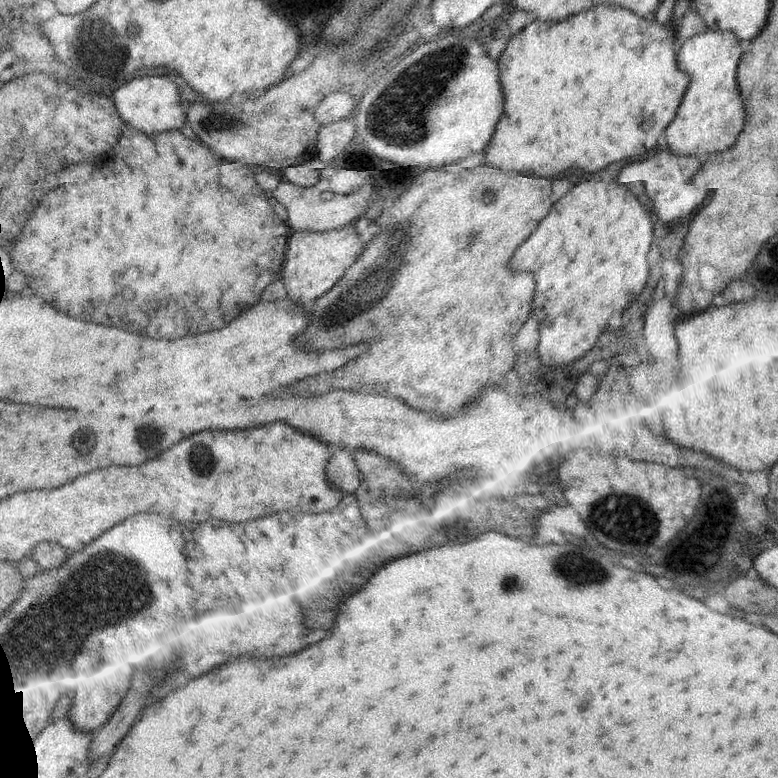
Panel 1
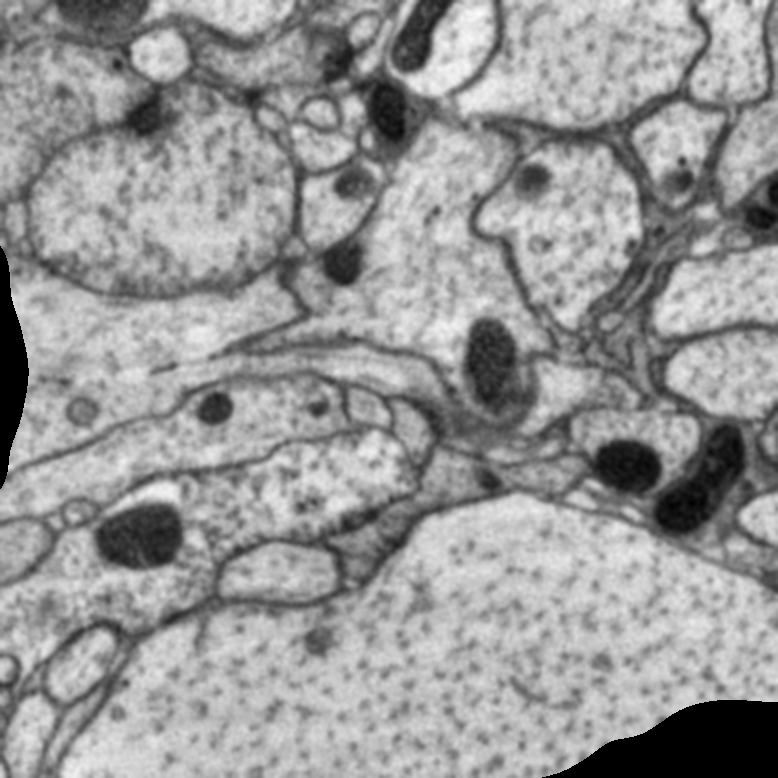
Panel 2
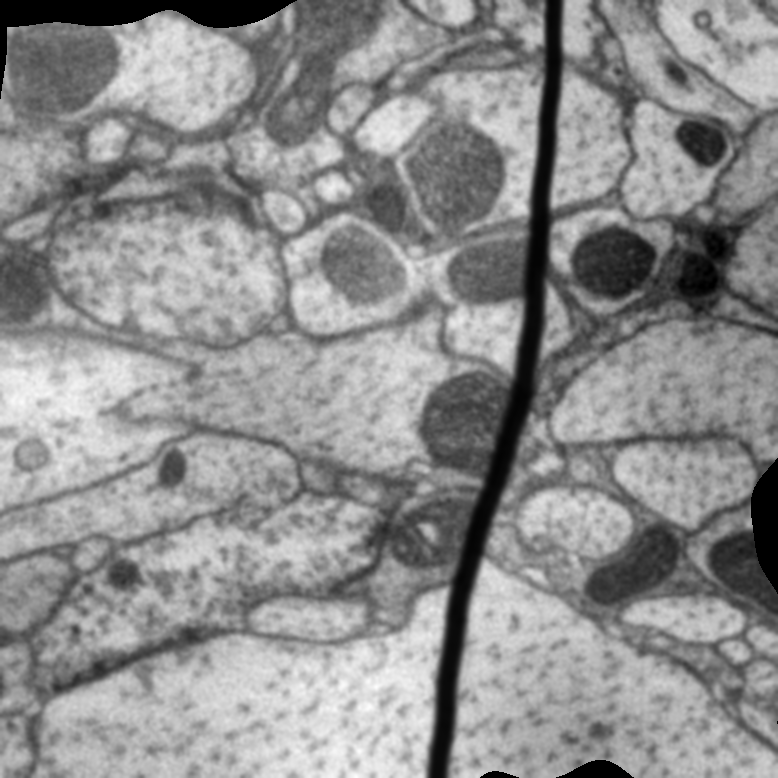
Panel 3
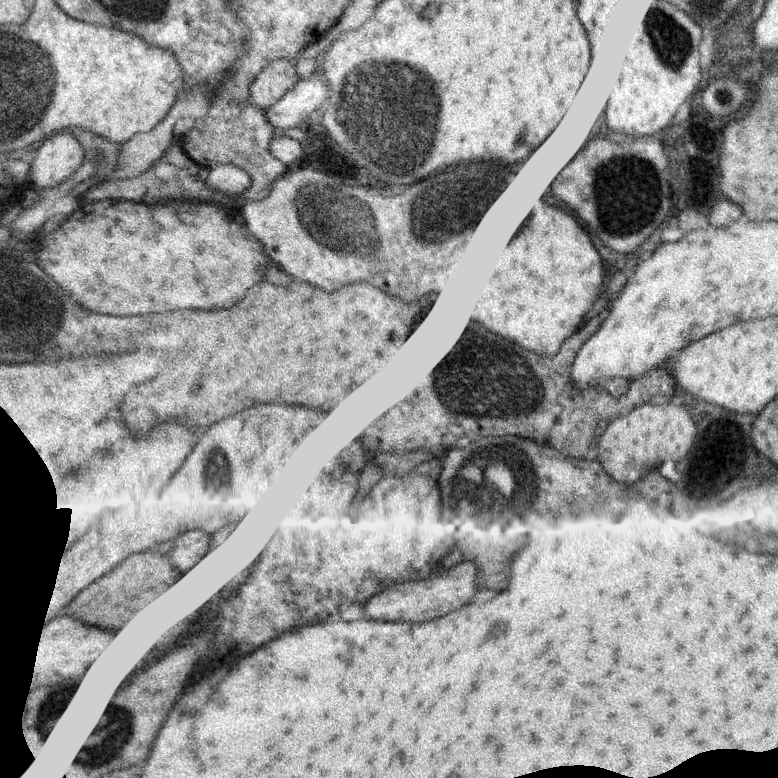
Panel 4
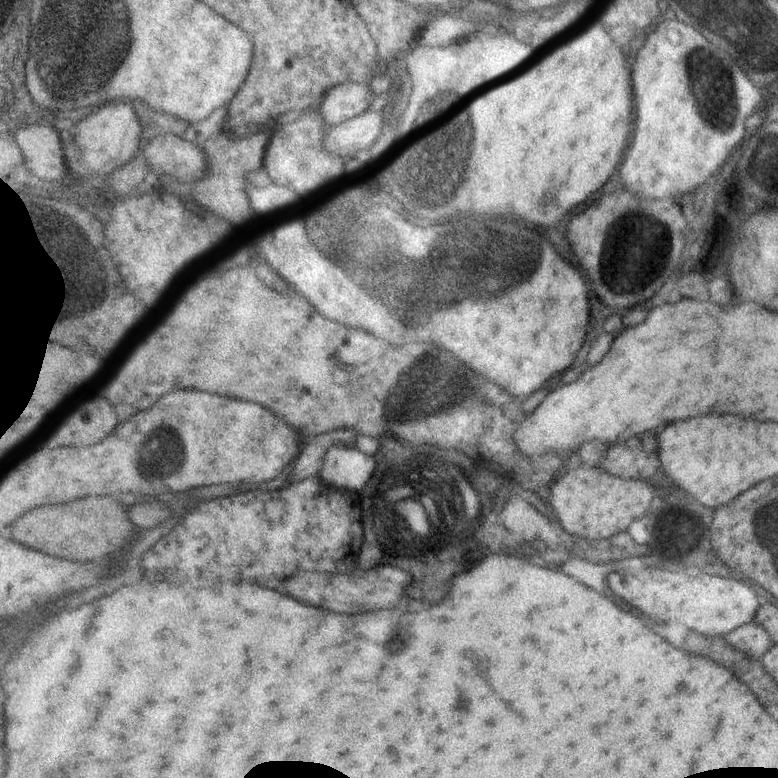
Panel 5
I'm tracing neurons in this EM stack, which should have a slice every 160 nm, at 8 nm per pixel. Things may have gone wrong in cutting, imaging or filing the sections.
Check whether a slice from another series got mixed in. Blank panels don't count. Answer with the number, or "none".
none

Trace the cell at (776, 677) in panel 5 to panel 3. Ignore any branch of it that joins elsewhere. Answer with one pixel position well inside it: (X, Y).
(763, 678)

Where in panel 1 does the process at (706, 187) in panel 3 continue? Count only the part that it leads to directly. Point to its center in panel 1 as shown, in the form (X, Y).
(710, 113)

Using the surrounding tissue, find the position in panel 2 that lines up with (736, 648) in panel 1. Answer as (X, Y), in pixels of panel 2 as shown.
(731, 594)

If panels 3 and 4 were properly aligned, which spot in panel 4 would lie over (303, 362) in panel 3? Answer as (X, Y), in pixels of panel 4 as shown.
(309, 304)

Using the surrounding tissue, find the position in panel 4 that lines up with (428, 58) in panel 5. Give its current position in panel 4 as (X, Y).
(333, 38)

